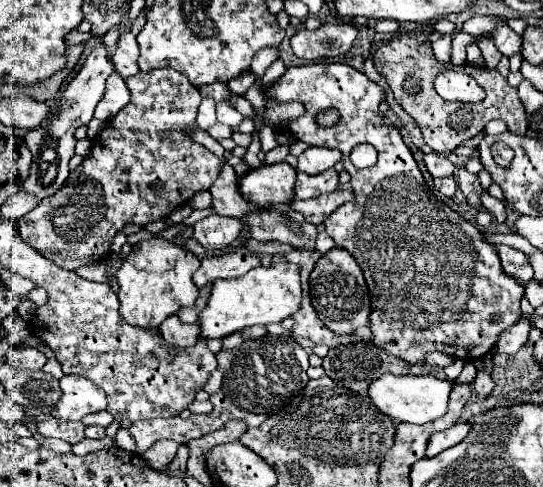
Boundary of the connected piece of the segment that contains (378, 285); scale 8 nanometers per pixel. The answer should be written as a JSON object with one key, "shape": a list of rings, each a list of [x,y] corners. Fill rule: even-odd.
{"shape":[[[313,64],[287,68],[279,80],[271,86],[263,86],[263,98],[265,102],[301,102],[305,106],[305,114],[283,124],[283,130],[309,146],[337,148],[343,152],[343,166],[351,174],[355,200],[343,204],[335,210],[335,214],[331,214],[331,218],[327,218],[325,232],[339,248],[349,250],[363,270],[371,294],[371,342],[405,360],[409,366],[421,364],[429,352],[441,352],[461,360],[479,360],[491,352],[499,334],[519,320],[519,300],[523,298],[525,288],[511,276],[503,274],[495,246],[485,240],[483,232],[451,210],[425,184],[413,152],[405,144],[399,128],[389,122],[385,124],[385,116],[379,112],[379,104],[385,100],[383,88],[347,64]],[[327,108],[337,108],[341,112],[341,120],[333,128],[321,128],[315,122],[317,112]],[[357,144],[375,146],[377,164],[373,168],[361,170],[351,164],[349,154]]]}

